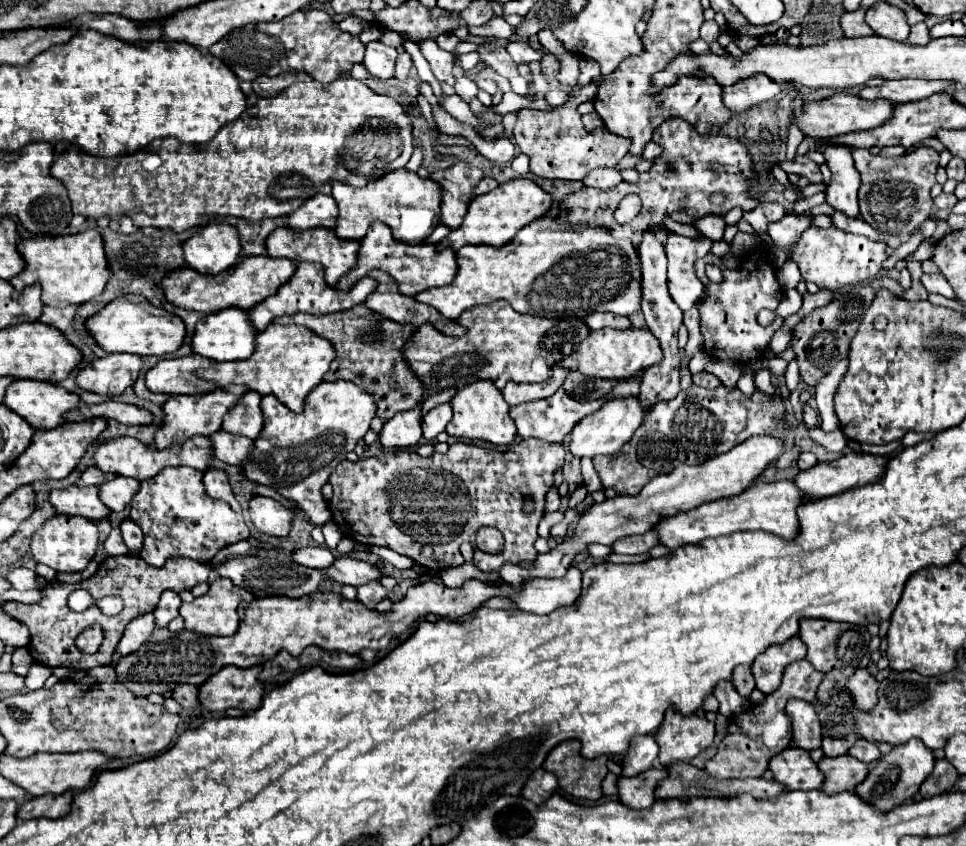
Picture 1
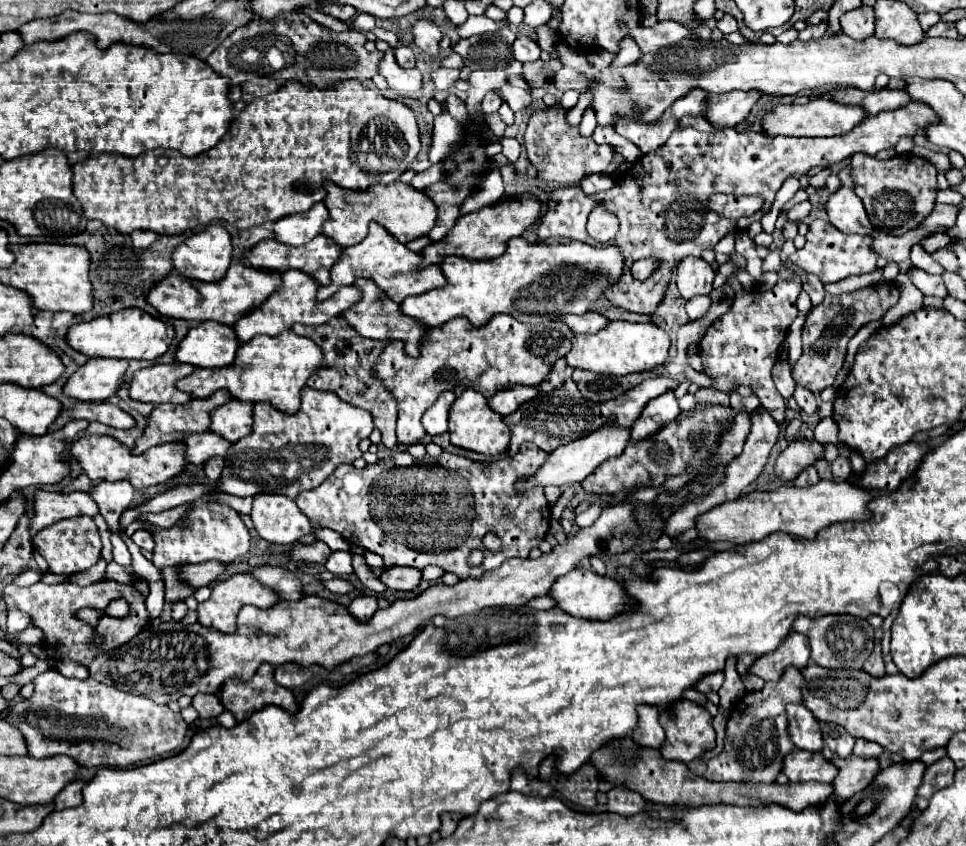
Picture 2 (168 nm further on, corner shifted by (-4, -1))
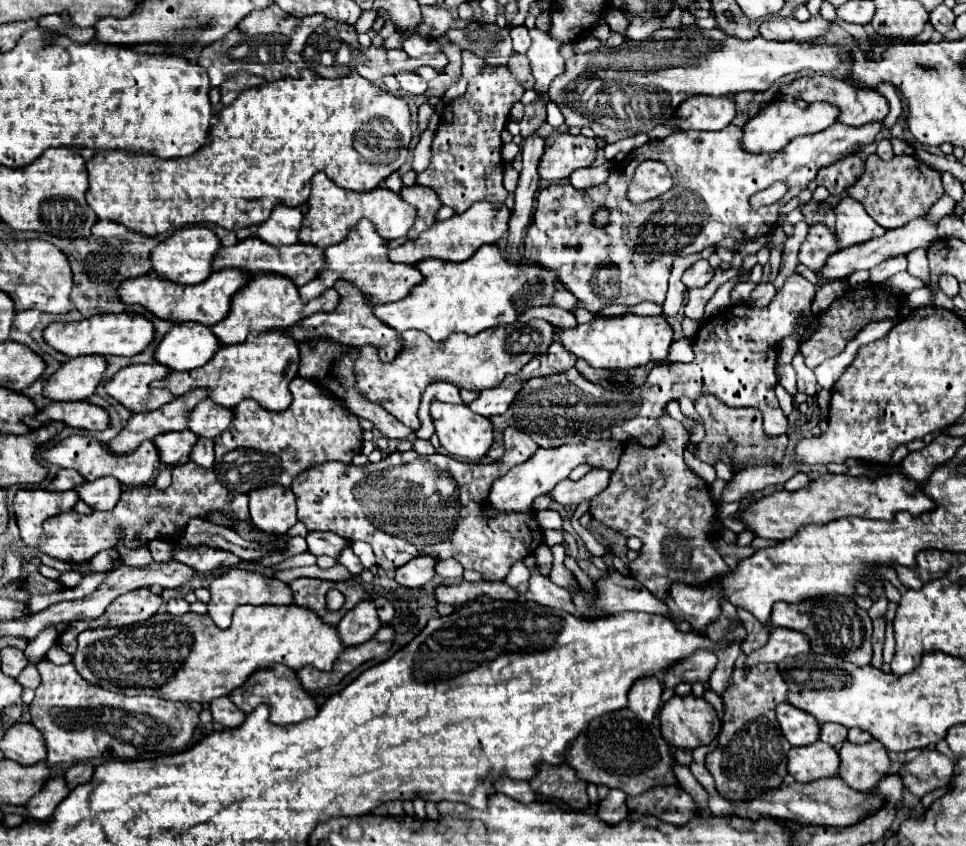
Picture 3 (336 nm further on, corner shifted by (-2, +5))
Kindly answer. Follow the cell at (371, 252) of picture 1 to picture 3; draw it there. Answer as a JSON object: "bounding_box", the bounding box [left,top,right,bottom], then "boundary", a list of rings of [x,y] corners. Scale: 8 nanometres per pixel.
{"bounding_box":[320,219,422,305],"boundary":[[[360,219],[358,227],[354,231],[348,233],[348,237],[342,243],[330,245],[328,249],[324,249],[324,257],[326,257],[326,269],[324,273],[320,273],[320,281],[322,283],[334,283],[338,279],[346,279],[350,283],[354,283],[356,287],[360,287],[368,297],[372,305],[380,305],[380,303],[392,303],[398,299],[404,299],[408,295],[408,291],[412,291],[414,285],[422,283],[420,271],[414,265],[396,265],[388,259],[388,241],[380,239],[376,227],[372,227],[372,223],[368,219]]]}

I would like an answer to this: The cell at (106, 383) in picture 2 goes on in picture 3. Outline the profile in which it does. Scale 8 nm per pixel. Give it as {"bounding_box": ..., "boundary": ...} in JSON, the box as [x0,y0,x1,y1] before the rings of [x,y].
{"bounding_box":[44,355,106,401],"boundary":[[[86,355],[68,359],[46,383],[44,395],[54,401],[84,401],[94,395],[102,375],[106,371],[106,359],[102,355]]]}

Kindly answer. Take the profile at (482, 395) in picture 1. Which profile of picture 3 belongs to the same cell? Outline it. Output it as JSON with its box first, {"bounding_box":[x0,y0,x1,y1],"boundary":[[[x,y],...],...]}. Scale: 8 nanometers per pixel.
{"bounding_box":[430,401,494,461],"boundary":[[[432,401],[430,407],[434,425],[436,425],[436,435],[440,439],[440,445],[450,453],[458,457],[466,457],[468,461],[480,461],[488,449],[494,443],[494,425],[488,417],[476,415],[468,405],[452,405],[452,403],[442,403],[442,401]]]}

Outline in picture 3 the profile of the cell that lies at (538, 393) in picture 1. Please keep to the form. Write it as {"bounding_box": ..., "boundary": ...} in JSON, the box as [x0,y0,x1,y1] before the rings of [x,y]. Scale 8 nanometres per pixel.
{"bounding_box":[470,375,524,417],"boundary":[[[506,375],[504,381],[496,387],[492,387],[492,393],[490,389],[484,389],[478,395],[476,401],[470,403],[470,409],[474,413],[480,413],[484,417],[492,417],[492,415],[502,415],[506,412],[506,409],[510,407],[512,399],[516,397],[516,393],[520,391],[520,387],[524,385],[524,381],[516,375]]]}

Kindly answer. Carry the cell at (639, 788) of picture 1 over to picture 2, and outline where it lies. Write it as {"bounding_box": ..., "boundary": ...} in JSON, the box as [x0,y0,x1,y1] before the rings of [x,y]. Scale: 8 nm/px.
{"bounding_box":[608,789,646,817],"boundary":[[[610,789],[608,791],[608,813],[616,813],[622,817],[632,817],[640,811],[644,811],[646,801],[638,797],[638,793],[630,793],[628,789]]]}

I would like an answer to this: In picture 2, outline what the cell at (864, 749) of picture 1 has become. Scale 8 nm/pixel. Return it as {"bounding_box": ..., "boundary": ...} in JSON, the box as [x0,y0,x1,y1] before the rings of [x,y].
{"bounding_box":[854,739,884,757],"boundary":[[[856,739],[856,745],[854,745],[854,755],[860,755],[860,757],[880,757],[884,753],[884,749],[880,745],[874,745],[870,741],[862,741],[862,739]]]}

